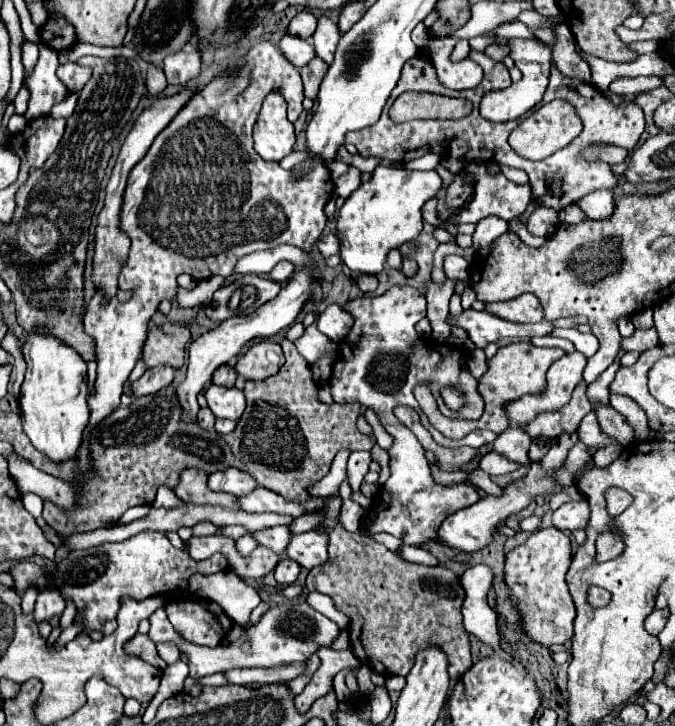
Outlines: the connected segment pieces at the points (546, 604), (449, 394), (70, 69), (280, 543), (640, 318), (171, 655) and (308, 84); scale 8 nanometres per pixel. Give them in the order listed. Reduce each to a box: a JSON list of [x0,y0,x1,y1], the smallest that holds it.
[[504,526,576,648],[442,388,462,410],[56,62,92,92],[254,526,290,554],[632,308,654,328],[156,642,180,664],[300,56,328,98]]

